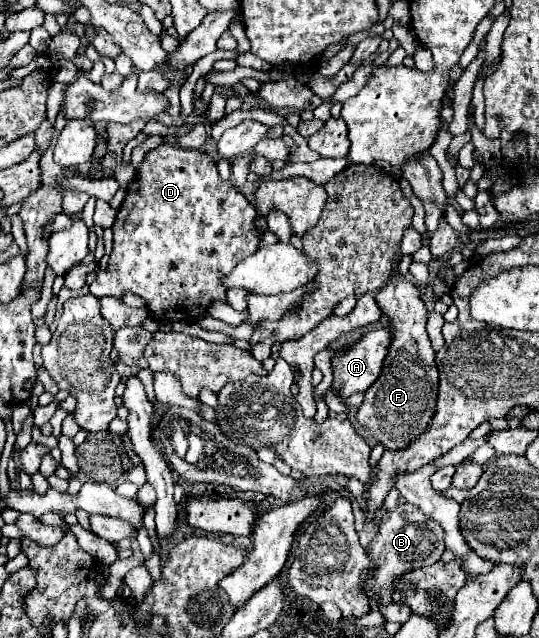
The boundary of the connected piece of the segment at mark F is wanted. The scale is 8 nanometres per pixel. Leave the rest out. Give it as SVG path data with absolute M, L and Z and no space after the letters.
M403 277L389 279L387 287L377 293L377 305L387 317L391 331L391 343L383 361L381 375L367 389L363 405L357 409L357 425L363 427L375 443L385 449L405 449L421 433L425 433L435 417L435 405L439 395L439 371L435 365L435 351L427 337L427 307L419 289Z

